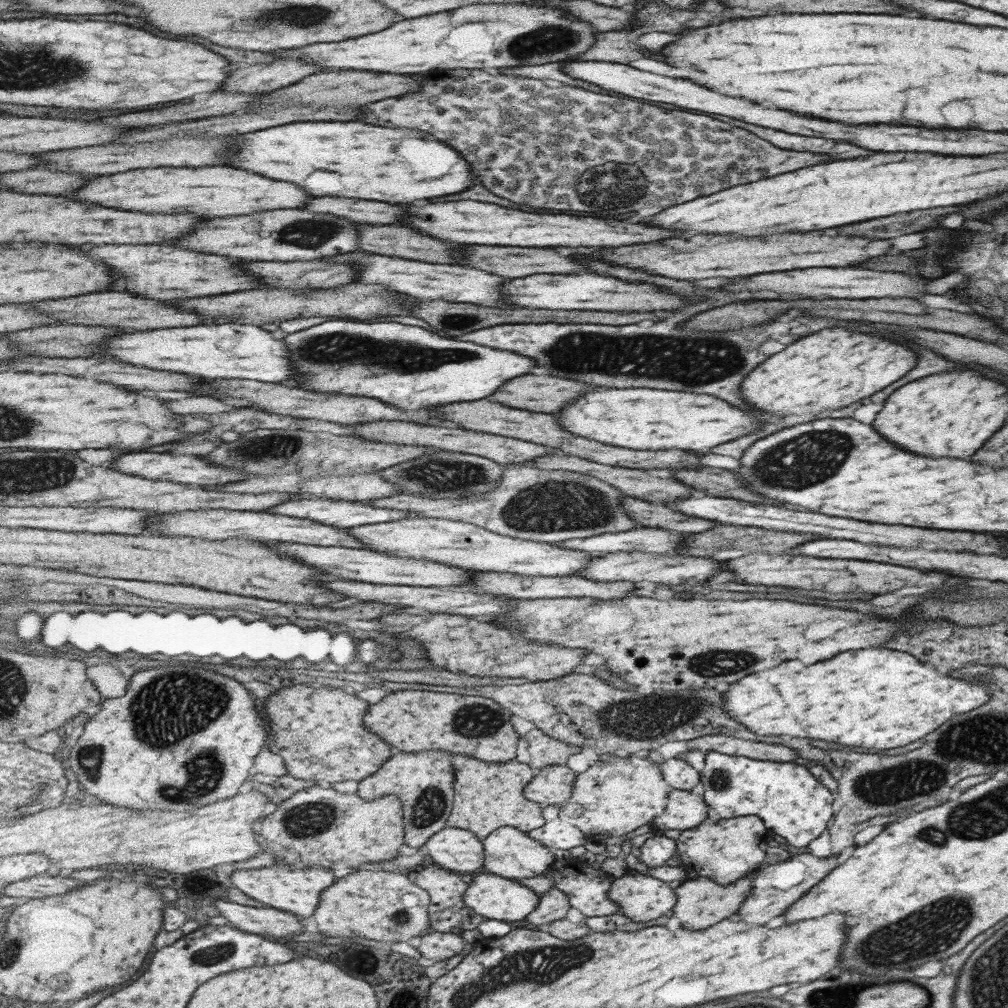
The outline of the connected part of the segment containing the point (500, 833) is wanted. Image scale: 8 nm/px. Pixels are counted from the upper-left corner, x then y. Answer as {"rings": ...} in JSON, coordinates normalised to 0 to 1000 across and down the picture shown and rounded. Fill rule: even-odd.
{"rings":[[[498,819],[490,823],[480,833],[481,857],[479,863],[505,872],[529,871],[547,863],[549,856],[555,853],[549,843],[538,835],[527,831],[525,825],[519,825],[509,819]]]}

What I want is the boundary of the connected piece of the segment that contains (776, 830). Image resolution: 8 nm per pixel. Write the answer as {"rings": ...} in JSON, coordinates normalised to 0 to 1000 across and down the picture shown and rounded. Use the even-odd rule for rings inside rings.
{"rings":[[[705,745],[699,749],[697,763],[693,766],[693,776],[697,781],[696,793],[705,804],[706,811],[719,813],[746,808],[757,814],[765,829],[770,832],[778,831],[780,837],[797,843],[805,833],[809,833],[818,823],[825,809],[823,784],[811,776],[799,759],[792,756],[747,754],[738,750],[723,750]]]}

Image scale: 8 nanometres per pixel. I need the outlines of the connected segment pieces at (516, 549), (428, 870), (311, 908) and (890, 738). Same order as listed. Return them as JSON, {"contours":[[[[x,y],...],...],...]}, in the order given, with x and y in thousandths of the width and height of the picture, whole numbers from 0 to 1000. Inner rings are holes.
{"contours":[[[[404,513],[393,517],[377,518],[348,523],[345,528],[356,535],[358,539],[364,541],[364,546],[378,548],[379,550],[389,550],[396,554],[413,554],[414,556],[431,556],[431,558],[440,558],[455,563],[474,565],[474,567],[497,567],[505,569],[518,569],[519,571],[561,571],[570,570],[579,564],[590,553],[585,548],[577,546],[566,546],[565,544],[555,543],[555,540],[543,538],[529,538],[511,535],[509,532],[499,532],[487,528],[482,524],[457,518],[456,516],[443,516],[442,514],[422,514]]],[[[427,856],[418,864],[410,868],[411,875],[416,880],[424,883],[427,888],[427,912],[428,919],[423,926],[443,925],[457,927],[461,923],[471,923],[474,919],[481,915],[481,910],[473,908],[471,903],[463,899],[461,889],[465,882],[465,877],[457,873],[457,867],[451,864],[443,863],[437,858]]],[[[287,853],[258,862],[237,862],[231,866],[230,874],[232,880],[245,890],[260,895],[265,900],[283,903],[299,912],[304,912],[314,905],[320,885],[333,876],[334,870],[325,859],[311,857],[293,862]]],[[[860,643],[860,645],[848,645],[848,647],[840,647],[840,649],[830,649],[830,651],[826,651],[826,653],[822,653],[822,655],[813,655],[813,657],[809,657],[809,659],[805,659],[805,661],[797,661],[793,655],[781,655],[775,657],[773,661],[769,661],[769,663],[765,663],[765,665],[757,665],[757,667],[751,667],[751,669],[741,669],[735,675],[731,675],[729,678],[722,679],[720,682],[716,683],[716,688],[718,691],[716,692],[716,702],[718,702],[718,706],[722,708],[726,714],[729,716],[735,716],[743,726],[749,726],[749,728],[753,728],[753,730],[787,730],[787,732],[807,732],[807,734],[816,734],[816,736],[828,736],[828,738],[836,738],[836,740],[842,740],[842,742],[858,742],[858,744],[880,744],[880,742],[892,742],[892,740],[898,740],[898,738],[902,738],[902,736],[906,736],[906,734],[910,734],[910,732],[916,732],[919,728],[922,728],[927,722],[934,720],[937,716],[939,716],[942,712],[946,710],[955,708],[956,706],[961,706],[964,702],[979,696],[982,693],[982,685],[978,684],[978,679],[973,678],[959,678],[959,675],[953,674],[945,674],[943,671],[939,670],[939,666],[938,667],[938,671],[936,671],[936,667],[932,667],[927,663],[922,663],[922,661],[918,661],[918,659],[912,659],[906,651],[902,651],[902,649],[898,649],[898,647],[886,647],[886,645],[878,645],[878,643]]]]}

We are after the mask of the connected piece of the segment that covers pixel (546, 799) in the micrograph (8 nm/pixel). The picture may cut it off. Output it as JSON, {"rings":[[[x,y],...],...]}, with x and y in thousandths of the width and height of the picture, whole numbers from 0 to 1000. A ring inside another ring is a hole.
{"rings":[[[547,759],[536,763],[536,767],[522,780],[522,791],[542,799],[561,799],[568,788],[568,776],[572,767],[562,759]]]}

